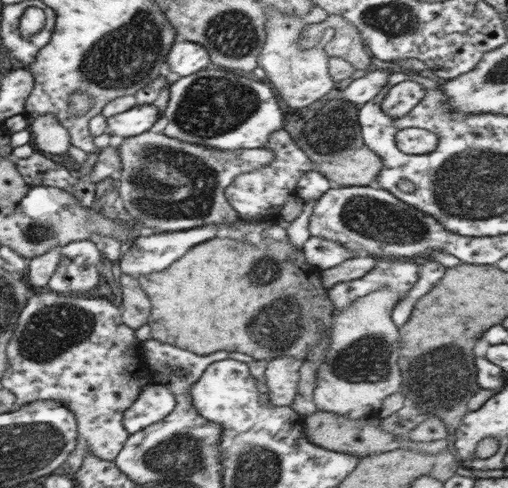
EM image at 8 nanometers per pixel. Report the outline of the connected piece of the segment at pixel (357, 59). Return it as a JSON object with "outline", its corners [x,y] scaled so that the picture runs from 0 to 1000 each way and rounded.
{"outline":[[[646,33],[642,41],[657,61],[654,78],[638,96],[646,117],[677,121],[697,141],[719,143],[728,131],[726,121],[730,121],[732,111],[715,90],[701,55],[661,33]]]}

